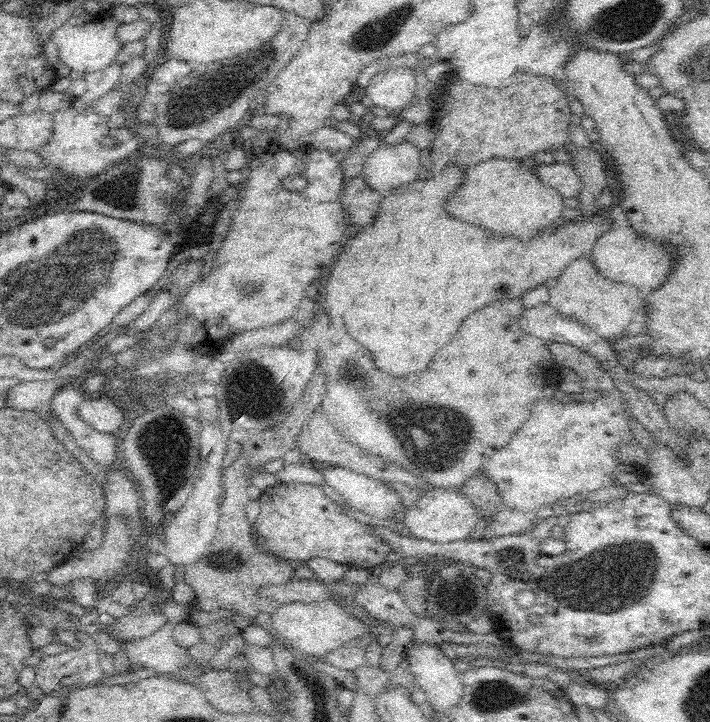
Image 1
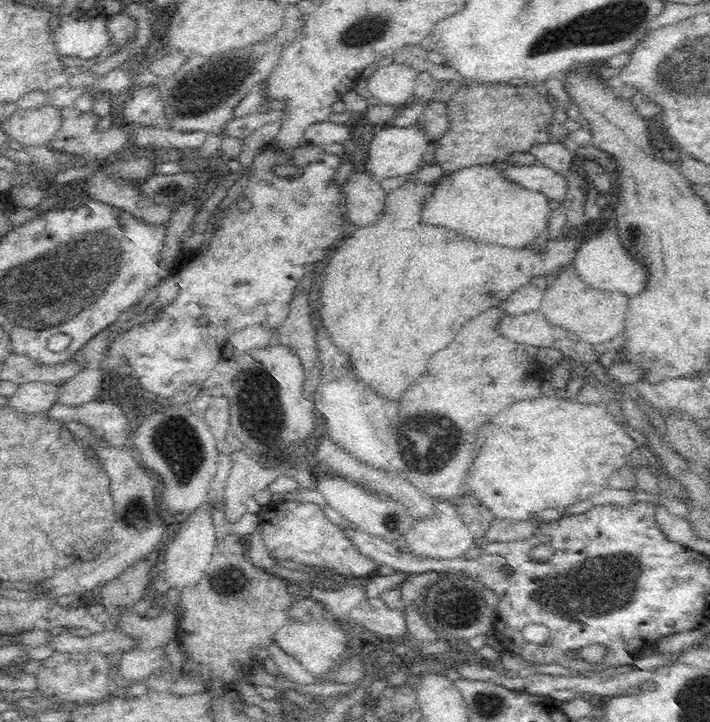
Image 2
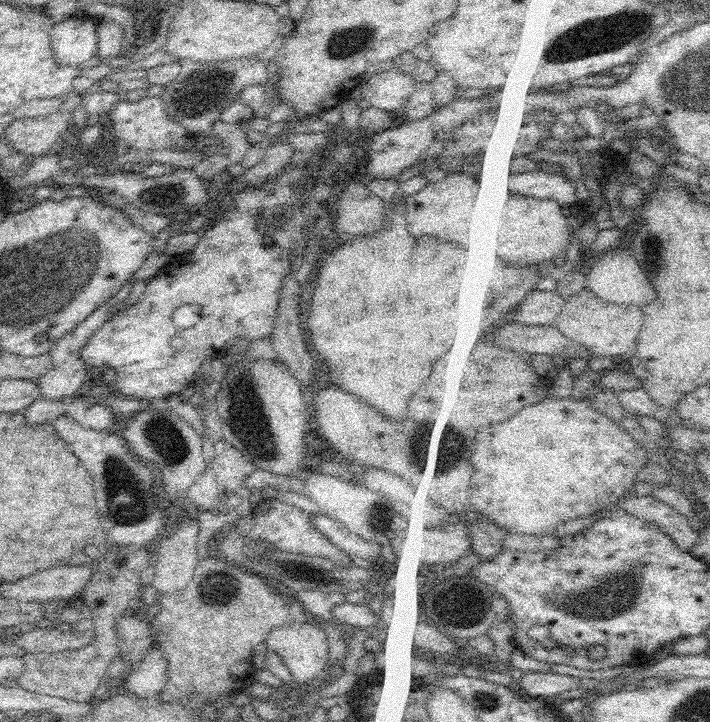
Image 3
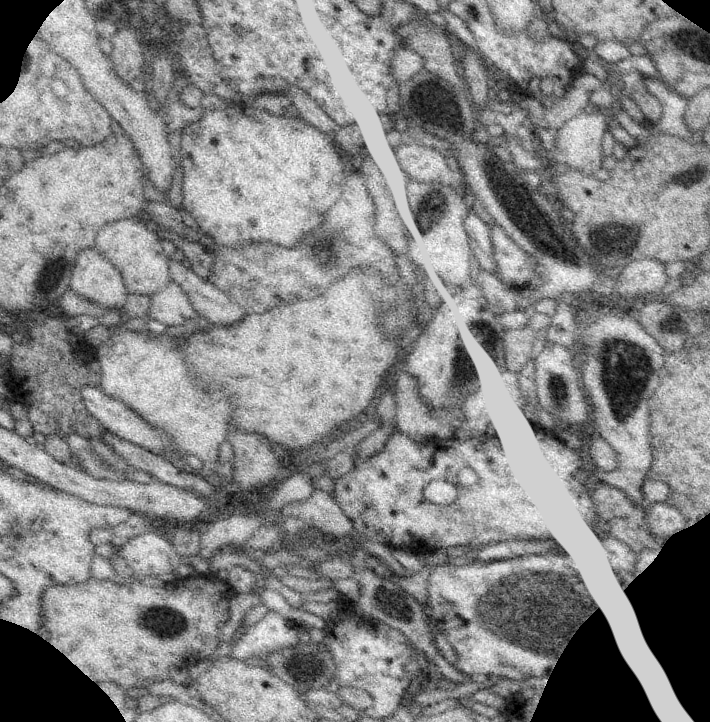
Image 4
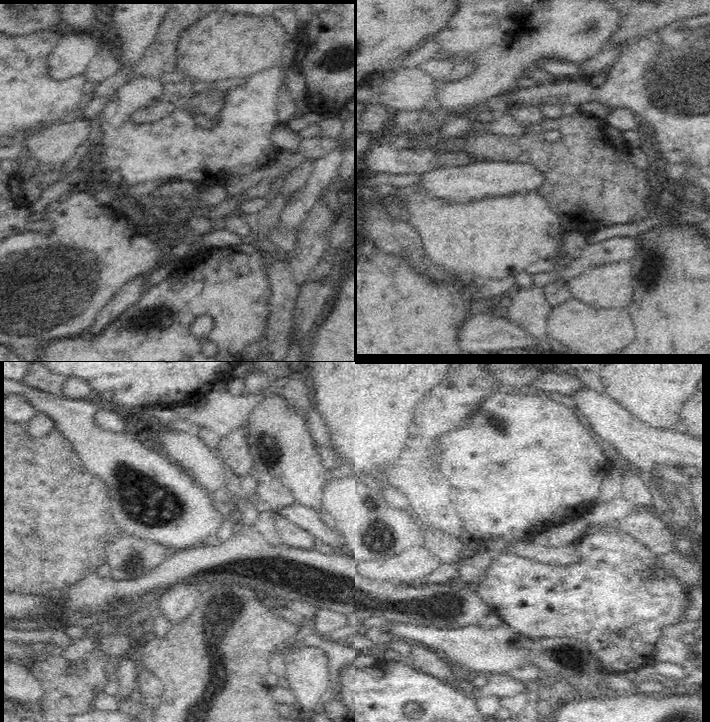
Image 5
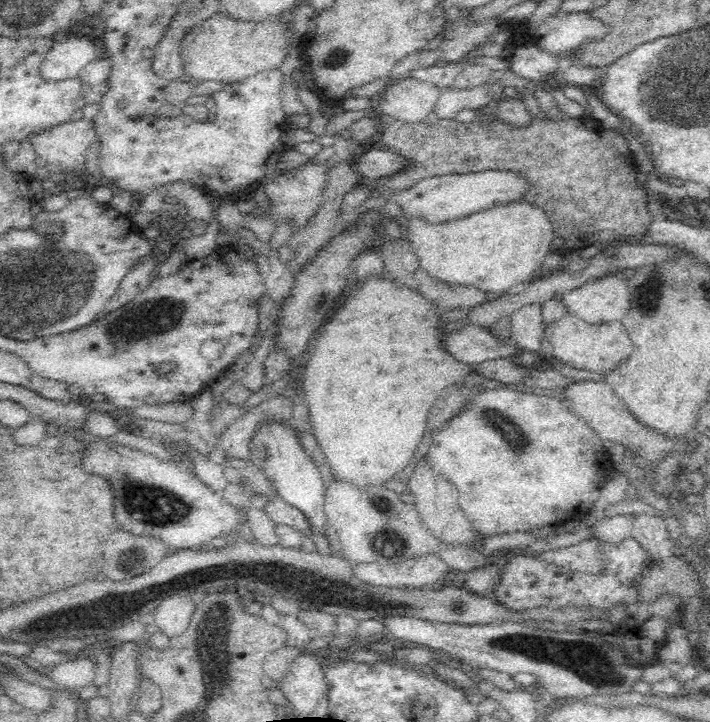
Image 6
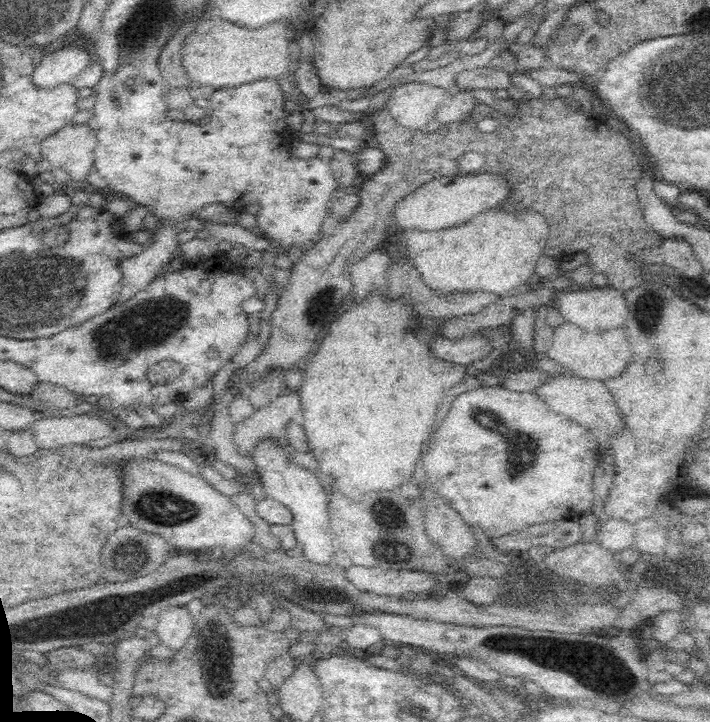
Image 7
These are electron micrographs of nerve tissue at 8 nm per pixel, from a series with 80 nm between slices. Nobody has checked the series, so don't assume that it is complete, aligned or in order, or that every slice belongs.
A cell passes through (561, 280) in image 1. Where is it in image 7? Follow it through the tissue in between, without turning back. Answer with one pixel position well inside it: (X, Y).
(603, 357)

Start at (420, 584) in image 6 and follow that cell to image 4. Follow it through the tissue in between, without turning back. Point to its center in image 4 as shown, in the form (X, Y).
(424, 163)

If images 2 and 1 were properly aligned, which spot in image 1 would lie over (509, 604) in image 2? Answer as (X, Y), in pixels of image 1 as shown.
(509, 593)

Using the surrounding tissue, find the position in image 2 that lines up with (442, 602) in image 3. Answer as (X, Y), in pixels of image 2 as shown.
(437, 604)

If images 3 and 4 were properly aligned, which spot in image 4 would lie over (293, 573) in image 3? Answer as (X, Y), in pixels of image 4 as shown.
(530, 219)

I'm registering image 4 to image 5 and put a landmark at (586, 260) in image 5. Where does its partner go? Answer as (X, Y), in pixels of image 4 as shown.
(103, 306)

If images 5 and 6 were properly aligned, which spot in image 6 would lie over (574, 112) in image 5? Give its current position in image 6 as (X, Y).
(573, 120)

